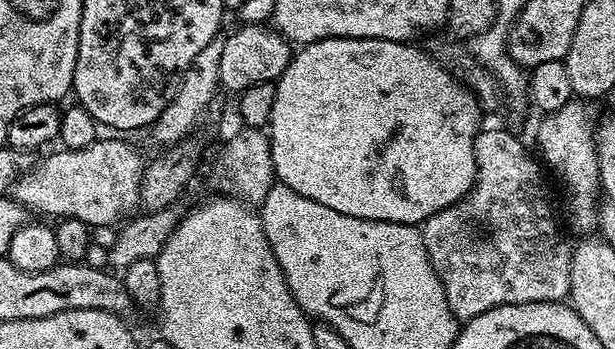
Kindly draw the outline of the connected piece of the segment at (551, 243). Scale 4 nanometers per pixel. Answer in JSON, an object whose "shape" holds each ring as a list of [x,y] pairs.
{"shape":[[[480,129],[475,137],[475,183],[473,188],[460,202],[429,216],[422,223],[421,233],[425,252],[429,258],[429,264],[433,266],[433,272],[437,274],[437,280],[441,280],[441,288],[445,288],[445,300],[449,300],[449,308],[453,316],[460,320],[476,318],[481,312],[489,312],[498,306],[505,304],[533,304],[534,302],[561,302],[571,293],[571,252],[572,247],[567,246],[563,234],[559,231],[559,222],[555,219],[555,210],[551,207],[551,194],[547,191],[547,182],[543,179],[544,167],[540,159],[534,153],[527,154],[523,142],[515,134],[507,130]]]}

